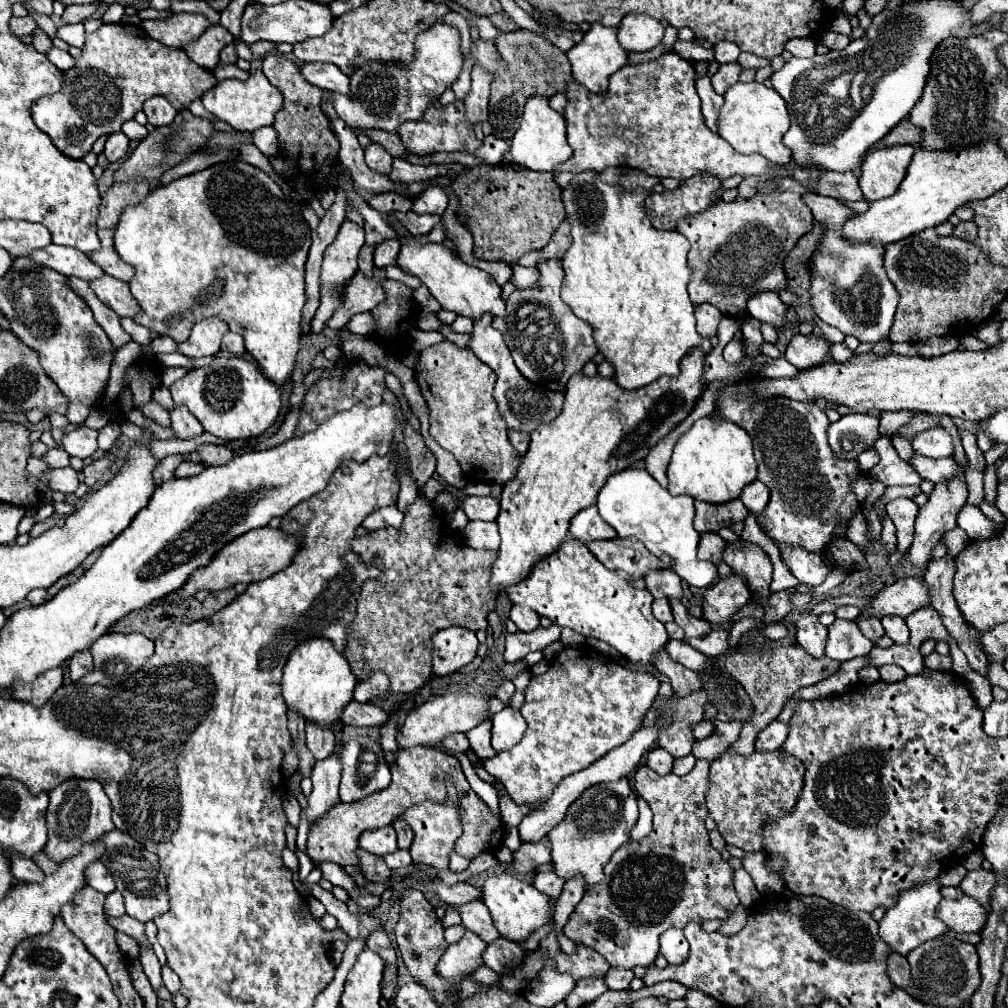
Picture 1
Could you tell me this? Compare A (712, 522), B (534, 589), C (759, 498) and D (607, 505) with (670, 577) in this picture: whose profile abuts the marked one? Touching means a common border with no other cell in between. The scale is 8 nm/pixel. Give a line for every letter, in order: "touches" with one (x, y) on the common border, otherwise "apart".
A: apart
B: touches (650, 593)
C: apart
D: touches (676, 573)

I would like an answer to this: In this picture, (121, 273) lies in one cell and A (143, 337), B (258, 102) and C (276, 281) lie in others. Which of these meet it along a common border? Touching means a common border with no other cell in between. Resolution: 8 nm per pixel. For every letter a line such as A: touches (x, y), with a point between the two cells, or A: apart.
A: apart
B: apart
C: touches (121, 256)

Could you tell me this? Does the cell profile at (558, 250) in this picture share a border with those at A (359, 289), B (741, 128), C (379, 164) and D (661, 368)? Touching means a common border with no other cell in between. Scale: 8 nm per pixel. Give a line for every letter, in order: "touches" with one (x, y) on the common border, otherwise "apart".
A: apart
B: apart
C: apart
D: touches (571, 236)

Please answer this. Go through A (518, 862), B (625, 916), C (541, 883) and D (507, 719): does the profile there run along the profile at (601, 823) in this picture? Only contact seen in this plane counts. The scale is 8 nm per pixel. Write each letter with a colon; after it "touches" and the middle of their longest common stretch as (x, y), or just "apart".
A: touches (550, 847)
B: touches (606, 864)
C: touches (558, 875)
D: apart

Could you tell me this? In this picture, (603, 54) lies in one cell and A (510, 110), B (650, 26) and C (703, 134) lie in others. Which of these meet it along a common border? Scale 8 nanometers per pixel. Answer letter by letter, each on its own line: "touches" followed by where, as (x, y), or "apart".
A: touches (569, 64)
B: touches (619, 42)
C: touches (581, 85)

